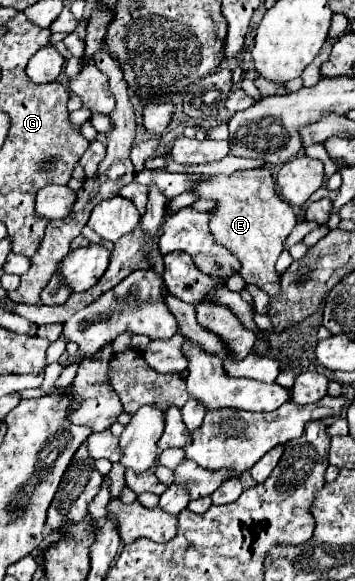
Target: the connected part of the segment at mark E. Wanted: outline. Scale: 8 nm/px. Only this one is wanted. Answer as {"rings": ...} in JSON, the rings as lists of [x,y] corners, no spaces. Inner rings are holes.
{"rings":[[[266,166],[252,170],[236,170],[234,174],[218,174],[200,178],[188,190],[198,198],[210,198],[216,206],[210,210],[210,232],[220,246],[226,246],[240,262],[240,276],[248,284],[256,284],[270,296],[280,294],[280,276],[274,266],[282,252],[282,244],[296,226],[296,214],[288,202],[276,196],[276,186]]]}

